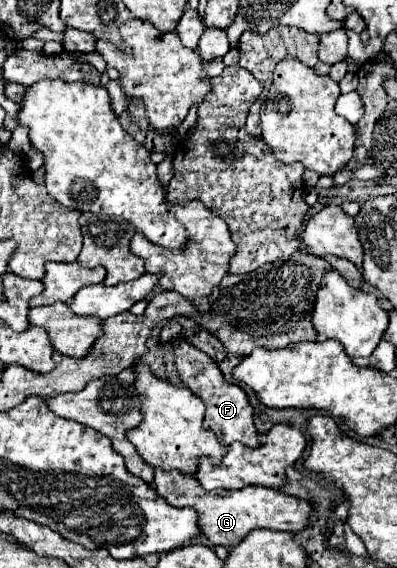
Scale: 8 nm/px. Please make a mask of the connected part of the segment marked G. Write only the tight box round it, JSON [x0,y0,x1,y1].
[154,469,314,547]

